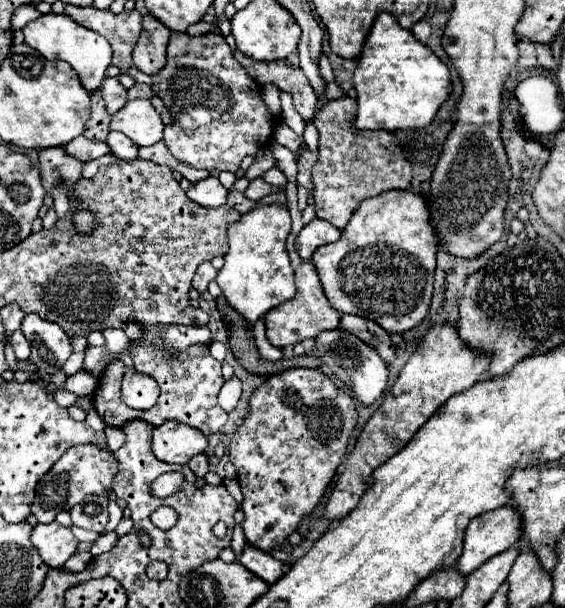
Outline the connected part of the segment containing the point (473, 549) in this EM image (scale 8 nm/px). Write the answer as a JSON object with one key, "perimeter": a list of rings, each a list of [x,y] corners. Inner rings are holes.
{"perimeter":[[[509,503],[495,511],[481,513],[469,523],[465,531],[463,555],[457,561],[457,569],[463,575],[469,575],[489,557],[503,553],[517,541],[519,541],[519,517],[515,517],[515,509],[511,509]]]}

